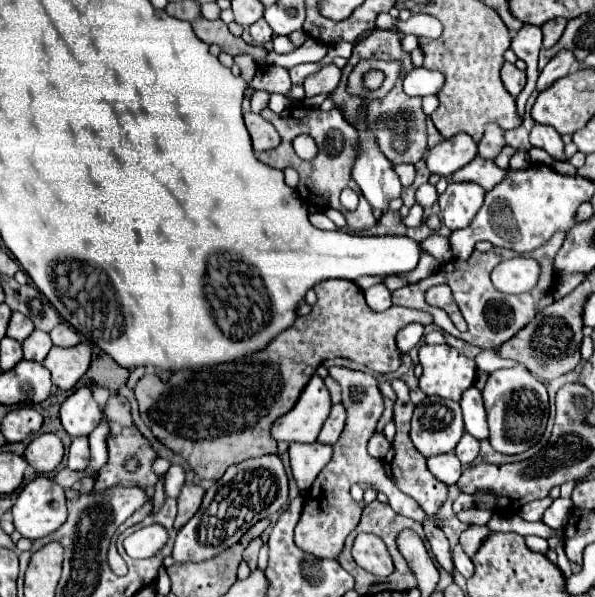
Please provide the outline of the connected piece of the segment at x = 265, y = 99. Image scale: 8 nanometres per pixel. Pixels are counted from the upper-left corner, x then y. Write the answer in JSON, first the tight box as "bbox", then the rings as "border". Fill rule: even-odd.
{"bbox":[251,90,269,114],"border":[[[263,90],[253,92],[253,96],[251,96],[251,110],[253,112],[259,114],[263,108],[267,108],[267,104],[269,104],[269,94],[267,92],[263,92]]]}

